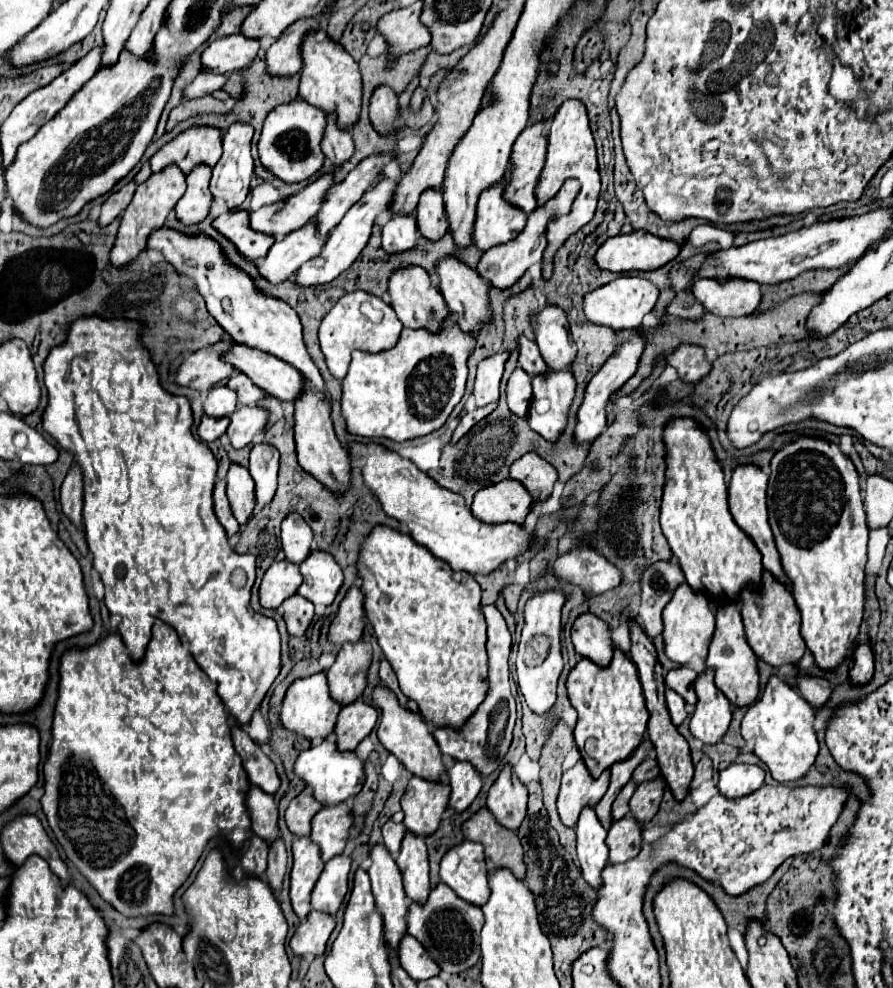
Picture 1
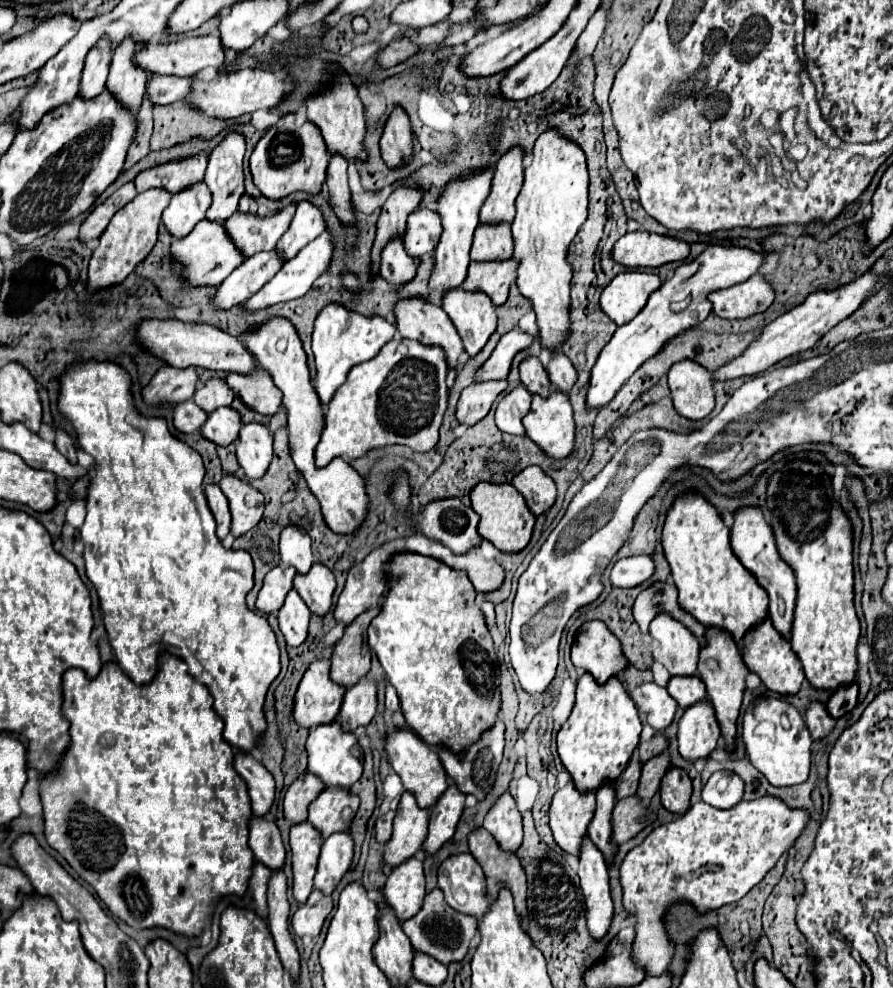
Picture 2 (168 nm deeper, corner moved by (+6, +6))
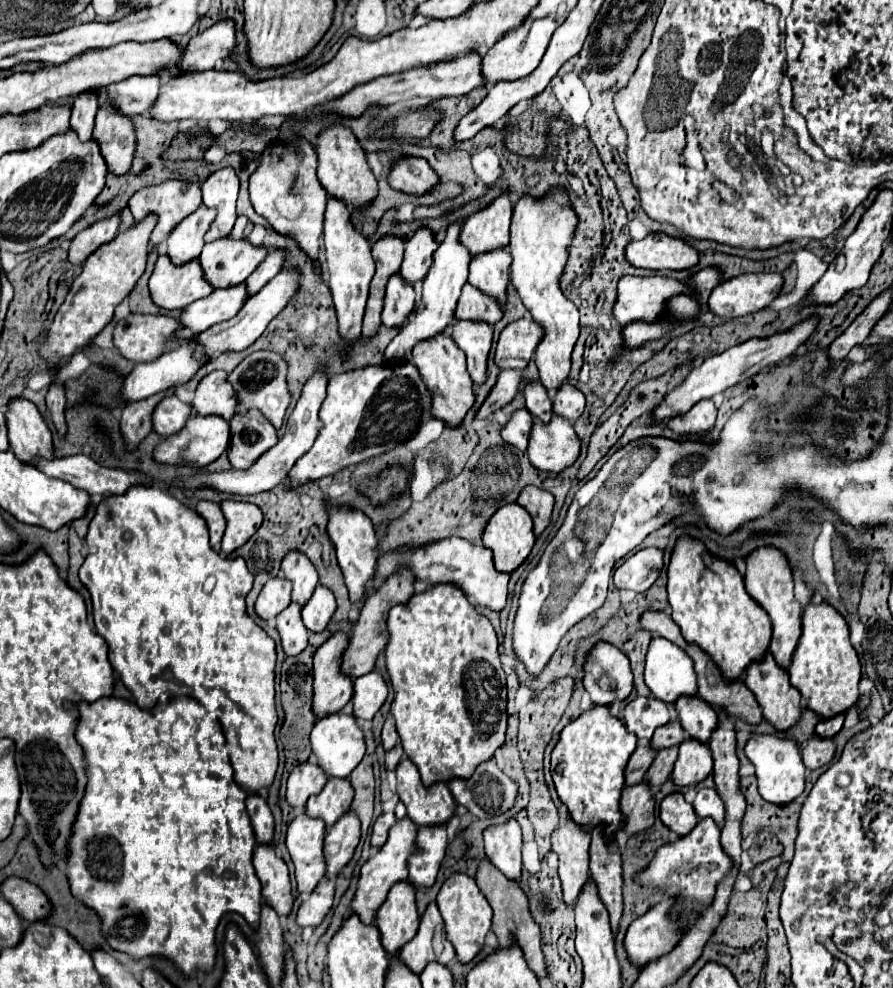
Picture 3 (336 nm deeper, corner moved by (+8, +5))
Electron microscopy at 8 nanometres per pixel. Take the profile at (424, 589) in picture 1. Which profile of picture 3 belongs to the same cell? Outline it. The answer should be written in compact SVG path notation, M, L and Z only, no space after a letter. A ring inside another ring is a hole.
M436 585L430 591L414 595L406 605L392 607L390 615L388 615L388 631L390 631L390 641L386 645L386 667L388 667L390 679L392 679L392 687L394 687L394 703L392 703L390 713L392 713L394 721L396 721L396 731L400 735L400 743L404 747L404 753L418 767L424 787L430 787L430 785L434 785L438 781L448 783L450 779L466 779L466 777L470 777L476 771L476 765L492 759L496 749L500 749L504 745L504 733L506 733L506 719L508 719L506 717L506 675L504 675L504 669L500 665L498 639L496 639L492 623L468 603L468 599L464 597L464 593L458 587L454 587L454 585Z

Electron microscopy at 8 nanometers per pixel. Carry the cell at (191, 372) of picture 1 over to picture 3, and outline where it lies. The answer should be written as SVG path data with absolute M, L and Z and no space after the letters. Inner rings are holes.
M174 391L158 393L156 397L148 397L146 401L136 401L124 407L120 419L120 431L122 431L126 451L134 451L142 443L142 439L152 431L152 411L156 403L172 393Z

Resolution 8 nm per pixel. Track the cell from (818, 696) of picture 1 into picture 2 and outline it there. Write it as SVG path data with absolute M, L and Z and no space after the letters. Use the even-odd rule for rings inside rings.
M812 700L804 712L806 726L812 734L812 738L824 738L834 728L834 718L830 712L826 712L826 704L820 700Z

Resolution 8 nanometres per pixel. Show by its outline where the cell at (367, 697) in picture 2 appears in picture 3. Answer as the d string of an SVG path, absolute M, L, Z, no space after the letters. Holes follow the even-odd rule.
M370 671L354 681L354 717L358 719L372 719L376 711L384 705L388 697L388 687L378 671Z

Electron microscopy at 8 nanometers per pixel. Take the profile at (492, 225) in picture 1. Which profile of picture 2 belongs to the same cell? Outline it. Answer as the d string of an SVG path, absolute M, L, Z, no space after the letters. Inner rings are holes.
M480 224L474 232L472 260L506 260L512 256L514 238L510 224Z

